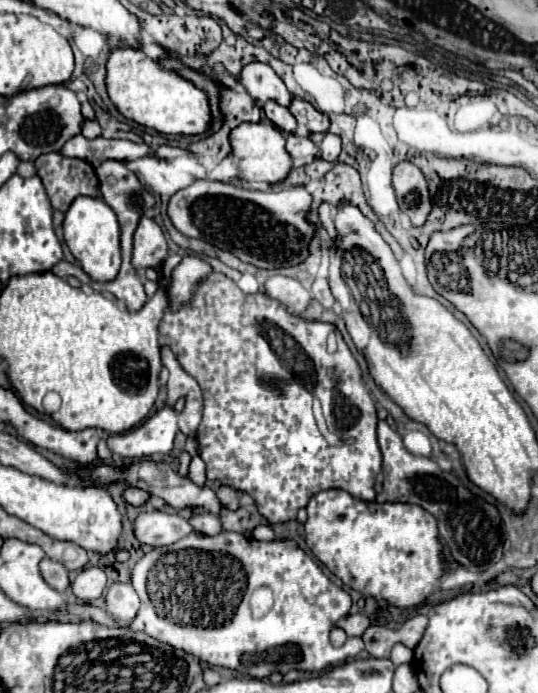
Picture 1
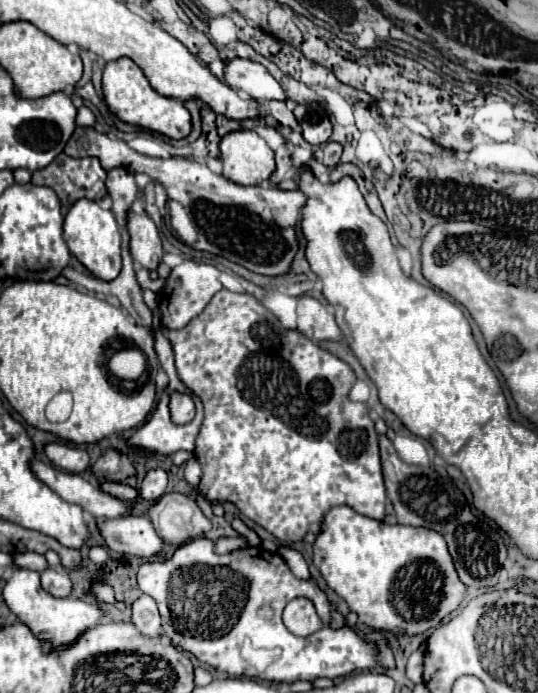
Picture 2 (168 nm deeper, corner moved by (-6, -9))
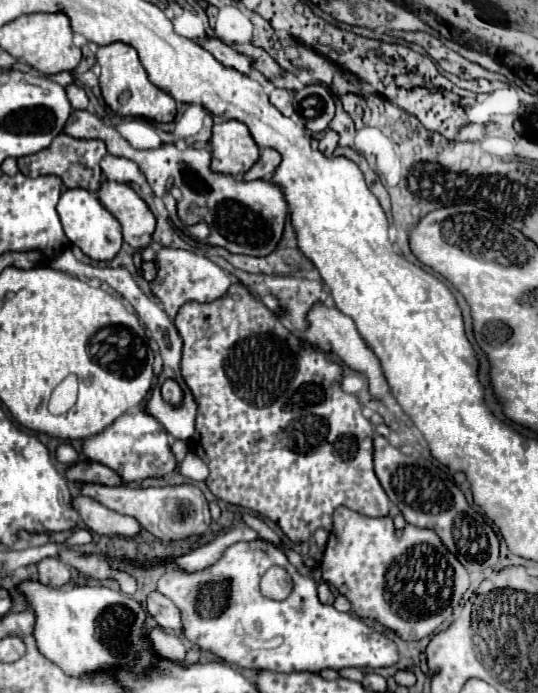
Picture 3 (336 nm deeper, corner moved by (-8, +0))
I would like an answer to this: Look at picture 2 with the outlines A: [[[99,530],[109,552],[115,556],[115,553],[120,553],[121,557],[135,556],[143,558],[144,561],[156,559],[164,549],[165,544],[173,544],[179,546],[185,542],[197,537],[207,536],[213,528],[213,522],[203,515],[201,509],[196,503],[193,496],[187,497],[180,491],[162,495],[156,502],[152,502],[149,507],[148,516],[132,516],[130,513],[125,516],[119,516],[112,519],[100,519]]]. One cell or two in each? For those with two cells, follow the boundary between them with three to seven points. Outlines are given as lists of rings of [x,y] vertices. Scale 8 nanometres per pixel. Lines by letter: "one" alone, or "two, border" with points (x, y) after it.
A: two, border (148, 515), (155, 531), (165, 543)

